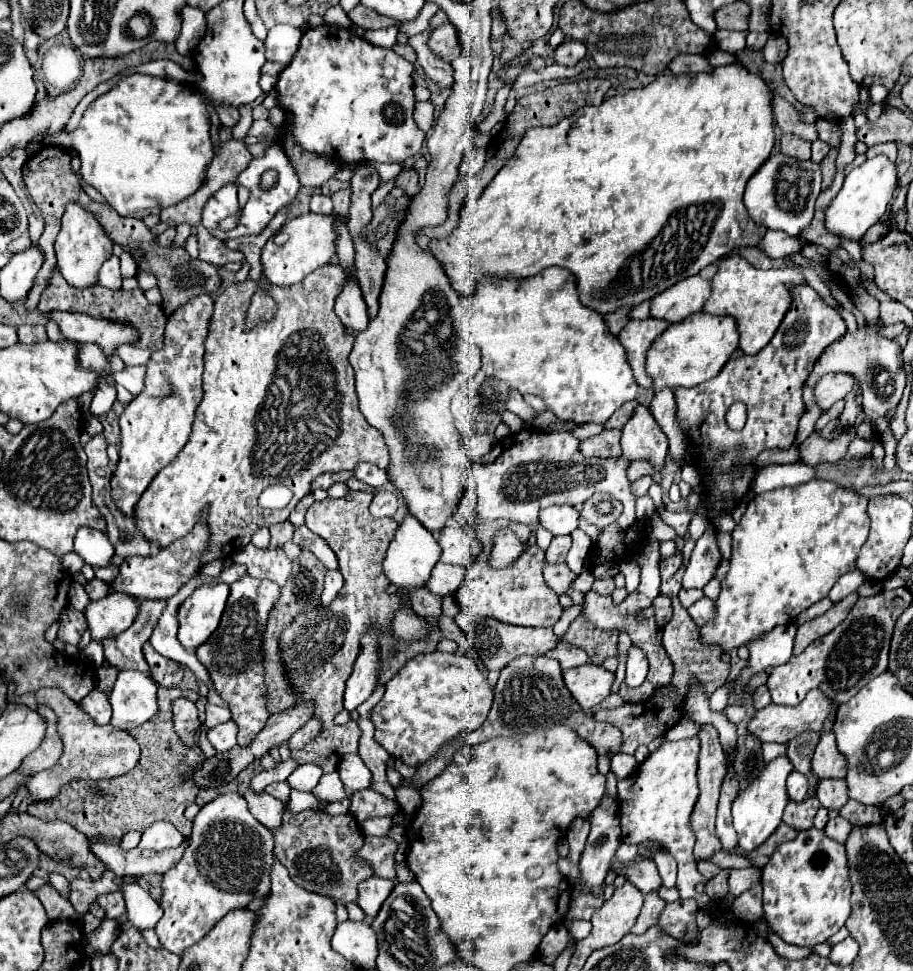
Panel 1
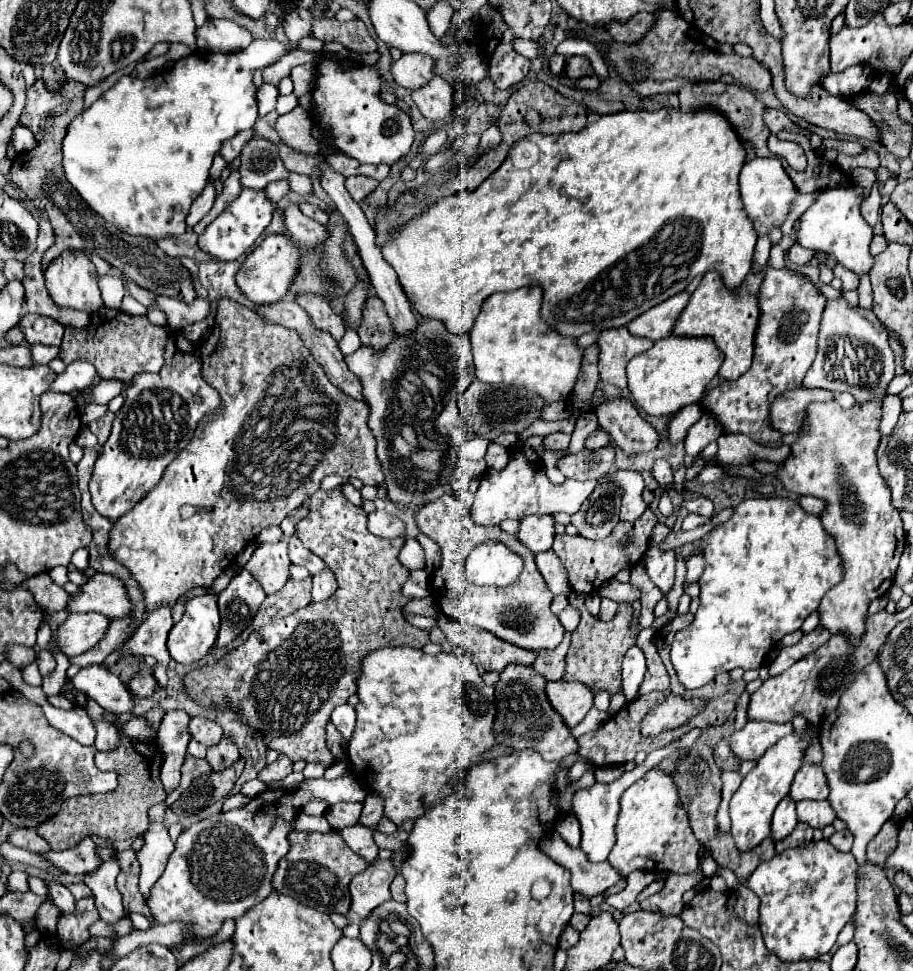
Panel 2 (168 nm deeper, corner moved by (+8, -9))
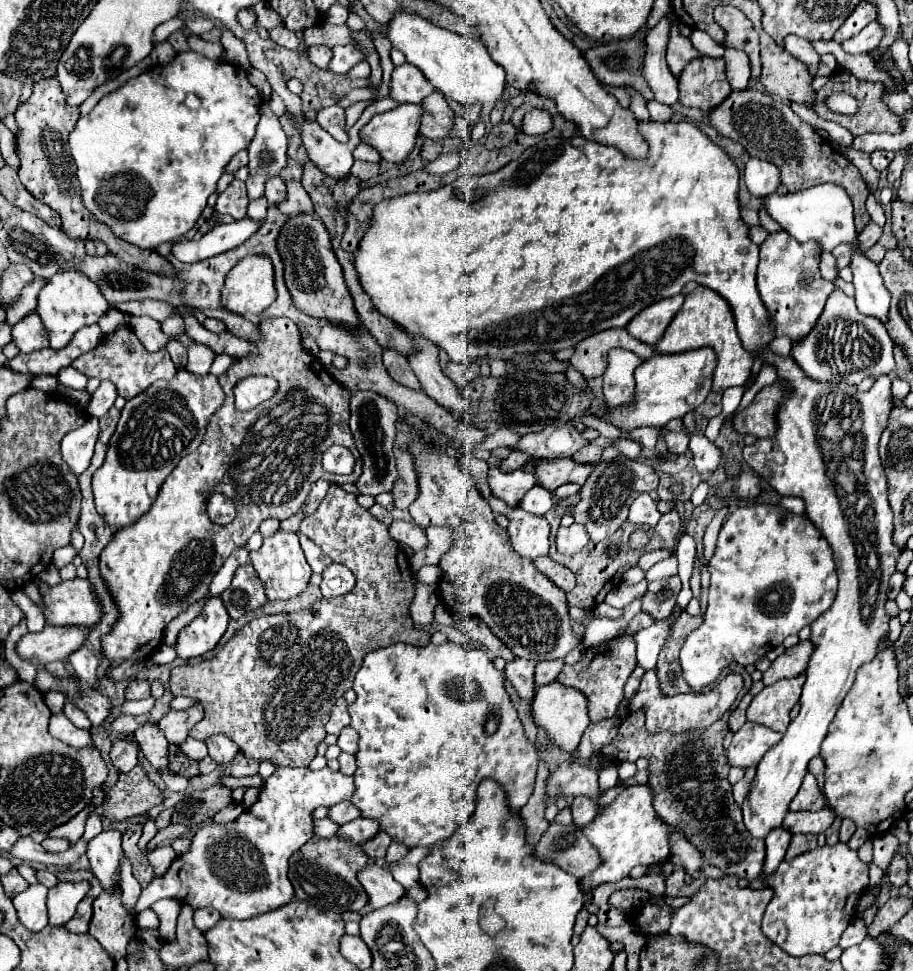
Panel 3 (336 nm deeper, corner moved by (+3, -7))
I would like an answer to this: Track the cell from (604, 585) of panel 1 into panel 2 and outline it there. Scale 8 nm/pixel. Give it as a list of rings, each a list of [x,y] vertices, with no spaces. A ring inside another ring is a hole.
[[[603,597],[601,599],[601,619],[603,621],[609,621],[609,619],[612,619],[618,609],[618,603],[611,599],[607,599],[607,597]]]

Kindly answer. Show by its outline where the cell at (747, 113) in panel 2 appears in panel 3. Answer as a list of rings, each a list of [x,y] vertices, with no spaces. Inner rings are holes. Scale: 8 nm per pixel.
[[[754,89],[734,91],[728,101],[718,105],[710,113],[712,127],[722,133],[724,137],[740,143],[750,157],[766,159],[780,169],[780,181],[788,187],[788,191],[802,191],[816,183],[838,183],[842,185],[852,203],[854,203],[854,219],[856,219],[856,233],[868,225],[870,215],[864,207],[868,197],[868,187],[860,177],[860,171],[838,151],[834,151],[828,141],[814,133],[814,129],[802,121],[782,97],[772,97],[768,93],[760,93]]]

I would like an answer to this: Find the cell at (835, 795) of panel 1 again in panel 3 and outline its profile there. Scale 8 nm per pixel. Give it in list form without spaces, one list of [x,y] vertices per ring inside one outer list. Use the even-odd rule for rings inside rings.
[[[820,809],[816,813],[808,813],[808,811],[800,811],[800,813],[788,813],[782,827],[786,831],[790,831],[792,835],[796,833],[814,833],[820,835],[824,833],[834,821],[834,811],[832,809]]]

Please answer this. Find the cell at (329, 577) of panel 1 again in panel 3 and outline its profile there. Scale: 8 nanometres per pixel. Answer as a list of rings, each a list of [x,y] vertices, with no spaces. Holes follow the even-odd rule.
[[[330,563],[324,571],[322,571],[322,595],[324,597],[338,597],[338,595],[344,595],[348,591],[354,589],[354,575],[350,573],[348,567],[340,565],[340,563]]]

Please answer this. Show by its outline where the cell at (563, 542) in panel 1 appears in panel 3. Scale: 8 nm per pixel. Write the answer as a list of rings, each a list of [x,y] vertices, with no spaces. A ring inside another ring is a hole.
[[[540,557],[534,561],[534,565],[542,575],[546,575],[556,587],[560,587],[566,593],[568,593],[568,589],[572,589],[572,585],[576,585],[576,577],[572,577],[572,573],[568,573],[568,569],[564,569],[560,563],[552,561],[550,557]]]

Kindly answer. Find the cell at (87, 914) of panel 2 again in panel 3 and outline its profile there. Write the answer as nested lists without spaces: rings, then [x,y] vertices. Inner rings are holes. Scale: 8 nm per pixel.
[[[84,897],[76,909],[76,915],[64,925],[70,933],[86,933],[92,917],[92,897]]]

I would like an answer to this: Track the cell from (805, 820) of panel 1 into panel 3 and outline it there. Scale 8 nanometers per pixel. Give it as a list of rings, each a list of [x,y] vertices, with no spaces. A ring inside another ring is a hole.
[[[796,835],[796,837],[792,837],[790,847],[786,851],[786,861],[792,861],[794,857],[798,857],[802,853],[808,853],[812,849],[816,849],[816,837],[812,837],[812,835]]]

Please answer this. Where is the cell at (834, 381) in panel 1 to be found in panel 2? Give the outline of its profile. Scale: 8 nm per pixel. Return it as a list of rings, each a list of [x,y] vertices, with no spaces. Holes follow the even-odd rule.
[[[799,387],[785,391],[775,399],[775,403],[771,403],[771,423],[783,433],[797,433],[807,419],[807,407],[811,403],[827,403],[831,399],[835,399],[835,393],[827,389]]]

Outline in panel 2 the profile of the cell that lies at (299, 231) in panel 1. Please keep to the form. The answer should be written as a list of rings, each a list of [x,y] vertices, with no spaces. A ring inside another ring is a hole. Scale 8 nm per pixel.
[[[275,233],[275,235],[267,235],[263,239],[263,243],[259,247],[255,247],[245,261],[241,263],[241,269],[237,271],[237,283],[239,289],[257,305],[267,305],[267,303],[277,303],[281,301],[291,285],[295,283],[297,275],[301,271],[301,251],[297,245],[291,243],[291,239],[287,239],[287,235],[283,233]]]

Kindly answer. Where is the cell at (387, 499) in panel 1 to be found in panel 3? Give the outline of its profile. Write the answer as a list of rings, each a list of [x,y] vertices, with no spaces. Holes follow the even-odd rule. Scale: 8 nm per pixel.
[[[394,521],[390,527],[390,537],[402,545],[408,545],[412,551],[422,551],[428,547],[428,539],[422,527],[408,521]]]

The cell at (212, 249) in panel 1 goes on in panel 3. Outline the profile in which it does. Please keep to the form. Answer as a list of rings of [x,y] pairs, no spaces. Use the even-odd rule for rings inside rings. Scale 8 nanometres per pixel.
[[[232,179],[228,189],[222,195],[218,195],[216,211],[228,213],[234,219],[244,219],[246,217],[246,207],[248,207],[246,183],[240,181],[240,179]]]

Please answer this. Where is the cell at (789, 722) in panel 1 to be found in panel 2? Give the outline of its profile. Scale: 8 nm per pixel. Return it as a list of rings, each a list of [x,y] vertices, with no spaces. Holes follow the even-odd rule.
[[[749,721],[741,731],[733,731],[729,743],[731,751],[741,759],[759,759],[763,753],[773,747],[779,739],[793,733],[793,723],[763,723]]]

